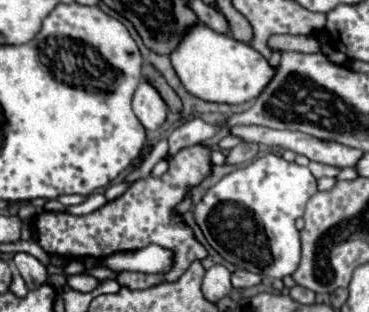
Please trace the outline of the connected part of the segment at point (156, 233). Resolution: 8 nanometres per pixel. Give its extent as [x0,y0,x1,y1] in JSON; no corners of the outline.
[31,144,213,290]

